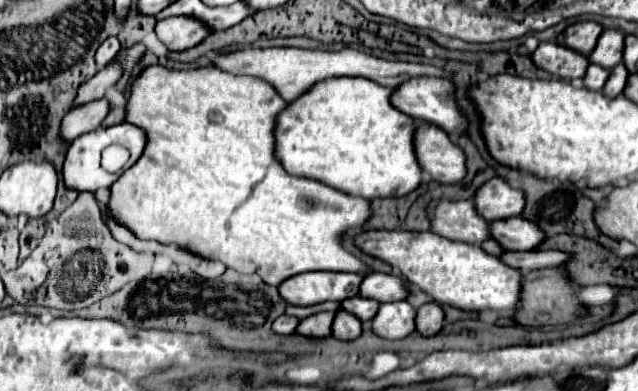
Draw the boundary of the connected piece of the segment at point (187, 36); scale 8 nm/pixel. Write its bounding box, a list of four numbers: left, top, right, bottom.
[155,16,213,52]

